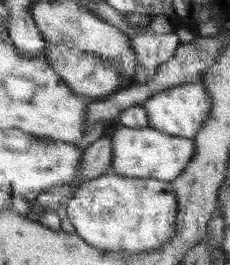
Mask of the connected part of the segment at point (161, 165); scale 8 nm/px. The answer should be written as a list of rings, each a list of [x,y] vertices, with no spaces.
[[[120,127],[111,136],[111,173],[124,177],[154,178],[171,182],[179,176],[194,155],[193,139],[162,133],[153,127]]]

